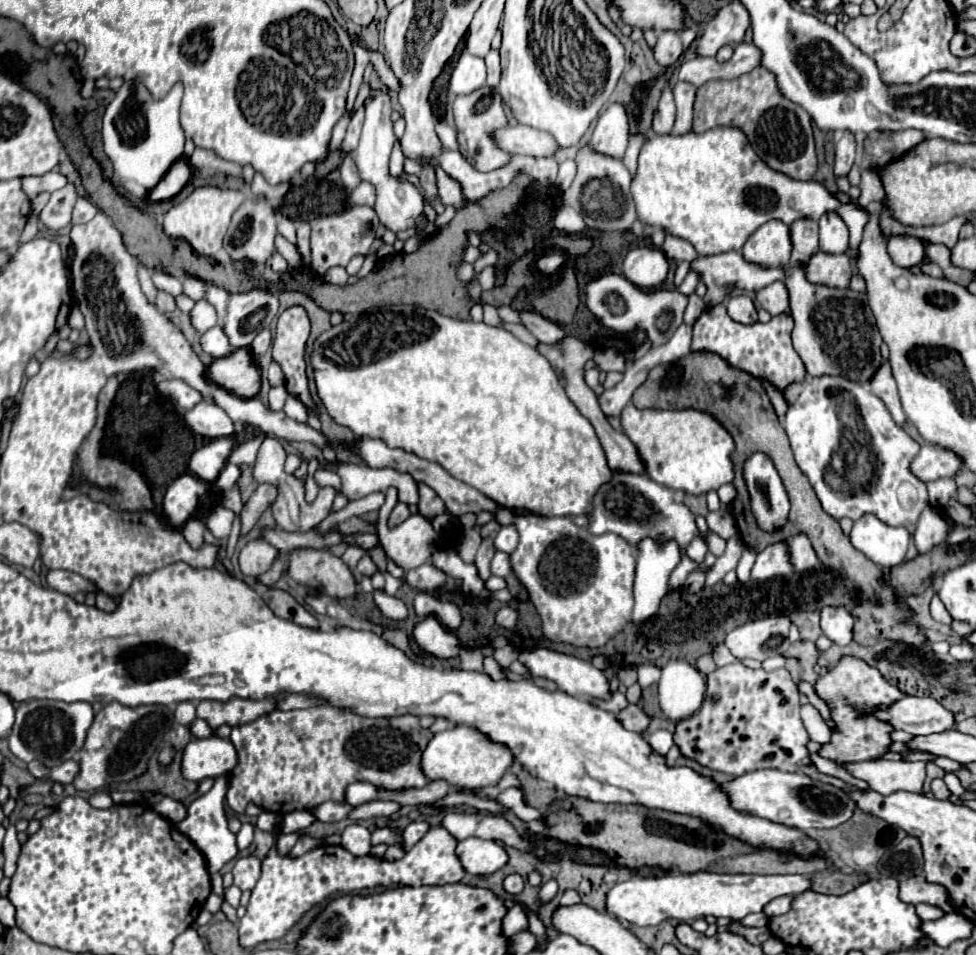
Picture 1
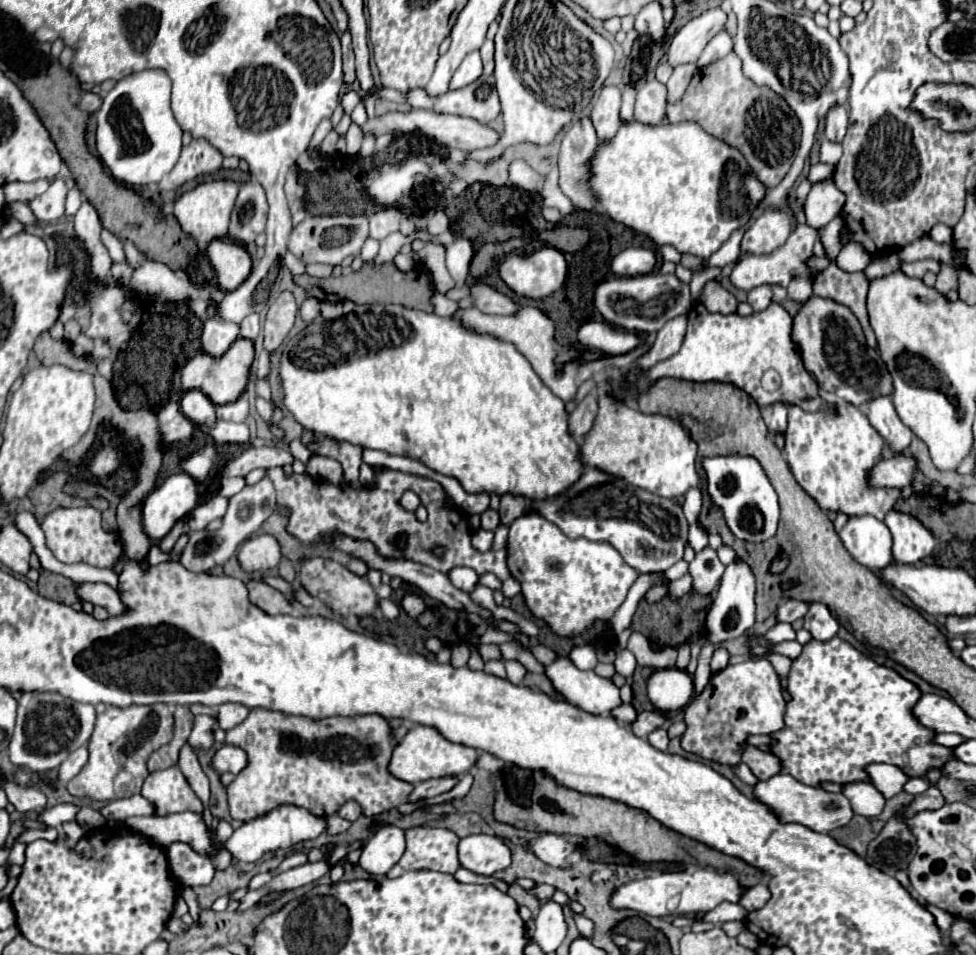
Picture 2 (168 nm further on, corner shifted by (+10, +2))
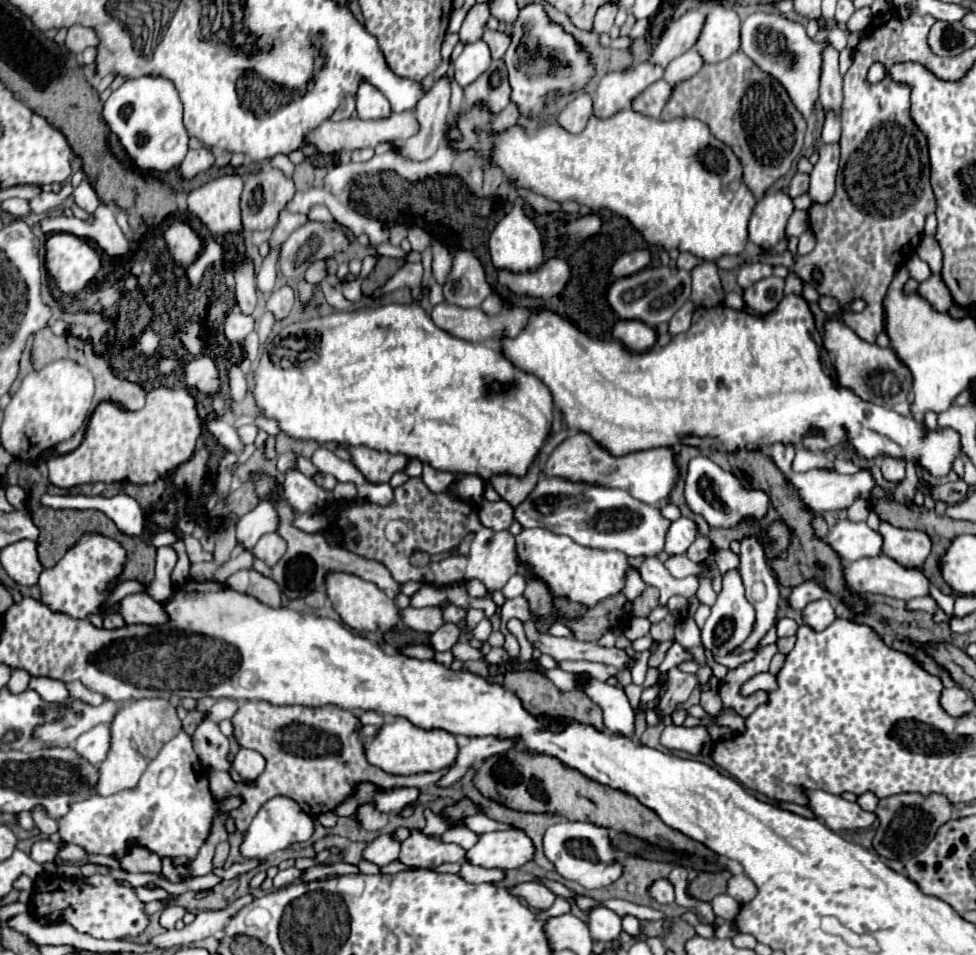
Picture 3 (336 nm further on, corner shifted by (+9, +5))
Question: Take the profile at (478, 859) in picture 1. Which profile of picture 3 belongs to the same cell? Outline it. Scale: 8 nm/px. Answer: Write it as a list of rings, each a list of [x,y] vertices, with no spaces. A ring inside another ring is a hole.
[[[500,830],[480,834],[476,846],[466,852],[466,862],[482,868],[512,870],[532,860],[532,840],[520,830]]]

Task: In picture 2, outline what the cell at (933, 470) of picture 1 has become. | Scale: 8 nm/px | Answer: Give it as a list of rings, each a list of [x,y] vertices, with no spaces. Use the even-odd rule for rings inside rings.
[[[891,457],[885,461],[879,461],[867,471],[867,485],[875,489],[891,489],[891,487],[909,487],[911,477],[915,473],[917,465],[911,457]]]

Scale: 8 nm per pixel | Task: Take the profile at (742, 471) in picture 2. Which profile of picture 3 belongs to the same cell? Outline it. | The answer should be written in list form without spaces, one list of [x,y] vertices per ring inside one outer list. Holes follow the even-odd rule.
[[[696,456],[688,464],[688,476],[684,486],[688,506],[706,518],[712,528],[734,528],[744,520],[762,520],[768,514],[770,498],[764,490],[752,490],[736,478],[736,474],[722,470],[708,456]]]

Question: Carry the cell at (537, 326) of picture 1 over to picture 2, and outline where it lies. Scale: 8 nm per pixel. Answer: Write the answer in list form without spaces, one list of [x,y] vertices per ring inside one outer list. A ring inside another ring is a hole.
[[[483,283],[471,285],[469,293],[473,297],[473,305],[483,313],[511,315],[511,313],[515,313],[519,309],[507,295],[501,295],[495,289],[491,289],[489,285],[483,285]]]

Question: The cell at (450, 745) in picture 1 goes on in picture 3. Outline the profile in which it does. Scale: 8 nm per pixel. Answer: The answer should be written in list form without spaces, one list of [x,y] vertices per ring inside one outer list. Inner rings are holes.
[[[396,718],[380,728],[378,736],[364,744],[364,754],[372,766],[396,776],[410,776],[420,772],[438,772],[450,766],[458,756],[458,744],[446,730],[420,730],[406,718]]]

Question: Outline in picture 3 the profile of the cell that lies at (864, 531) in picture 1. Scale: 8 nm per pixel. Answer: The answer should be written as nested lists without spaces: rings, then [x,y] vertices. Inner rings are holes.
[[[840,520],[826,536],[826,542],[834,546],[834,550],[842,556],[844,564],[868,556],[878,556],[882,552],[880,532],[872,530],[866,522]]]

